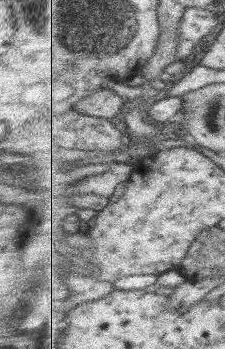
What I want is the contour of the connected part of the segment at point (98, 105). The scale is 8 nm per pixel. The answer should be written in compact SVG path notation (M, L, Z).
M106 88L95 89L86 99L78 100L75 108L84 114L99 118L114 118L129 100Z

